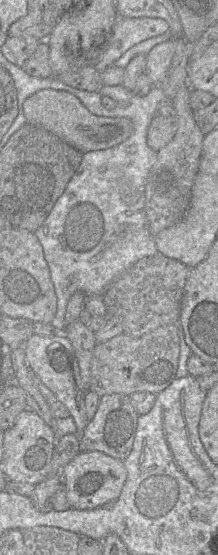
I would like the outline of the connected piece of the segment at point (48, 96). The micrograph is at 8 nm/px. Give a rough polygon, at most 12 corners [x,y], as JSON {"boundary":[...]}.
{"boundary":[[66,91],[24,101],[27,123],[81,153],[114,147],[129,118],[95,115]]}

